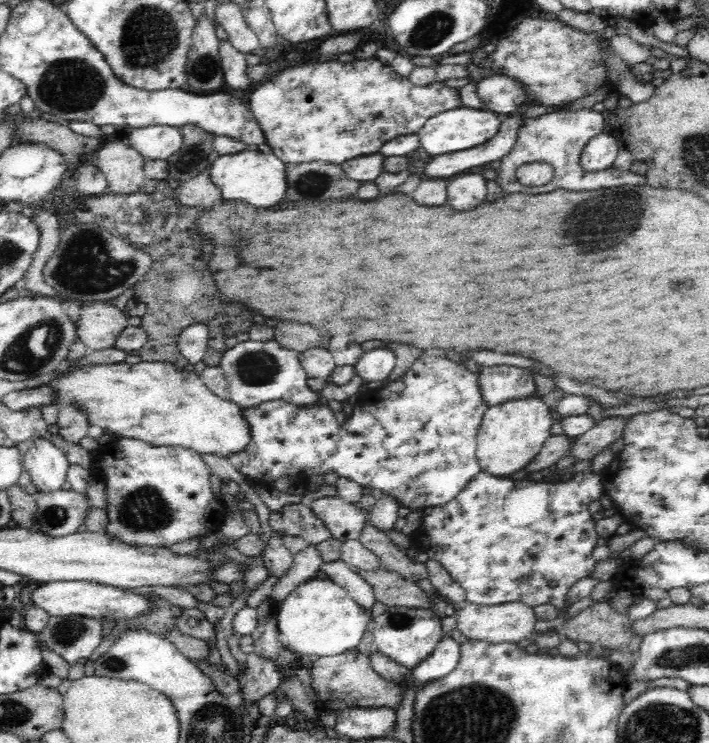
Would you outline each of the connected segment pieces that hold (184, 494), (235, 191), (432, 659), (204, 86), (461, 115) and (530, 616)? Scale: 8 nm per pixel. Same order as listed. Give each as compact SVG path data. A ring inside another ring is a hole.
M116 438L112 441L112 444L108 446L108 450L104 450L104 448L100 450L98 460L102 462L102 466L100 466L102 474L100 476L106 478L106 488L108 488L108 490L106 490L108 524L106 524L106 528L104 528L107 537L114 537L116 540L126 543L126 545L141 545L148 548L168 549L172 544L178 544L182 542L182 540L202 540L206 538L206 536L196 536L196 534L206 534L206 532L212 534L212 530L214 530L214 533L219 531L220 522L224 521L224 512L214 512L214 510L227 510L227 507L222 498L214 495L212 484L210 483L212 476L210 469L206 466L200 454L196 453L195 450L183 449L178 446L154 446L135 438Z
M242 150L238 154L219 155L210 162L211 182L219 189L224 201L246 201L252 206L270 208L284 200L287 190L285 165L273 152Z
M445 635L429 656L412 669L417 685L424 685L449 674L459 662L459 646L452 637Z
M200 14L193 28L193 44L186 64L187 84L190 93L220 93L224 86L224 72L219 58L215 18Z
M464 105L455 107L426 120L425 125L417 132L420 148L424 148L424 152L428 152L432 156L468 150L486 142L486 138L492 138L498 132L502 121L503 117L491 111L474 110L474 108L466 108Z
M465 602L457 611L456 618L457 629L466 638L475 641L488 641L492 644L502 644L502 642L517 643L522 638L529 638L534 632L534 624L537 621L534 611L522 602L492 606L480 606Z

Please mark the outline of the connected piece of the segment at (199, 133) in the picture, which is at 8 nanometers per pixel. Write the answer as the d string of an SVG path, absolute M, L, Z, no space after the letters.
M185 125L180 132L183 136L182 146L167 161L169 178L184 183L208 166L208 154L213 151L215 135L193 125Z

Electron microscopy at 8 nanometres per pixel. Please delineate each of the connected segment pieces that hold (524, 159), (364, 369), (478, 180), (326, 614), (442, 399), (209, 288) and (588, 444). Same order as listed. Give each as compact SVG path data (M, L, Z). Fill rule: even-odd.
M582 108L582 110L566 110L542 114L536 118L528 118L522 127L519 128L515 145L505 155L501 156L501 164L497 172L496 182L506 194L514 192L526 192L528 188L522 186L516 180L517 170L524 164L532 162L546 162L554 169L552 180L544 186L536 186L538 194L552 192L558 188L563 190L598 190L614 188L614 186L646 186L646 178L631 171L624 171L610 168L601 171L587 171L581 165L582 151L589 144L589 141L605 132L608 125L608 118L604 112L596 112L593 108Z
M376 348L376 350L364 352L360 360L354 364L354 370L364 382L378 382L388 378L395 364L396 354L392 350Z
M460 173L448 182L448 206L454 210L472 210L486 200L486 180L482 174Z
M318 577L300 584L278 604L279 632L287 644L301 655L337 656L346 650L357 649L372 618L370 612L358 607L348 591L330 579Z
M422 354L402 376L359 397L358 405L342 424L336 421L335 412L328 405L304 407L280 399L245 409L252 440L248 449L227 459L245 478L250 478L252 485L272 486L280 477L287 477L290 484L305 483L310 476L334 471L338 478L345 476L361 487L382 490L411 511L450 502L479 473L477 434L488 404L479 393L476 375L462 363Z
M174 204L173 210L178 216L173 231L161 242L158 242L158 244L150 243L149 245L139 246L140 250L147 252L152 257L152 266L142 276L142 280L134 285L133 298L139 302L144 302L147 308L146 313L141 316L141 328L147 333L148 337L147 343L140 350L137 350L136 356L144 362L158 362L165 359L179 369L182 369L188 362L181 357L177 343L180 334L192 324L206 324L209 334L203 362L208 367L218 366L221 364L222 355L226 350L224 340L229 336L248 333L250 326L254 324L254 320L252 320L252 314L250 314L250 310L246 306L242 306L242 304L224 304L218 298L218 288L216 288L216 298L214 298L214 276L204 268L204 264L202 264L200 258L194 258L196 250L200 250L200 246L202 246L200 240L198 240L198 229L196 229L196 218L200 216L201 210L196 207L180 204Z
M627 416L606 417L594 423L594 426L584 434L572 437L572 448L568 456L574 458L576 462L592 460L596 454L611 447L623 436L623 427L627 423L627 418Z

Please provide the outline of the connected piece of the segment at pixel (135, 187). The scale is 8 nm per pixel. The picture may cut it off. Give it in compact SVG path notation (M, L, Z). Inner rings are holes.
M104 139L96 151L97 167L107 178L108 192L130 195L142 191L146 178L144 158L124 140Z

